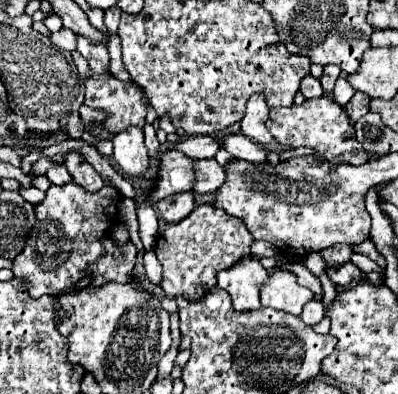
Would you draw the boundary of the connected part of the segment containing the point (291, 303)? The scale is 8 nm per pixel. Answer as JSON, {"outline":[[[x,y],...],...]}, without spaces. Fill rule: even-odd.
{"outline":[[[284,270],[274,272],[268,276],[268,280],[260,286],[260,302],[262,306],[270,306],[274,310],[290,312],[294,316],[300,316],[302,306],[310,302],[314,294],[308,288],[298,286],[296,274]]]}

